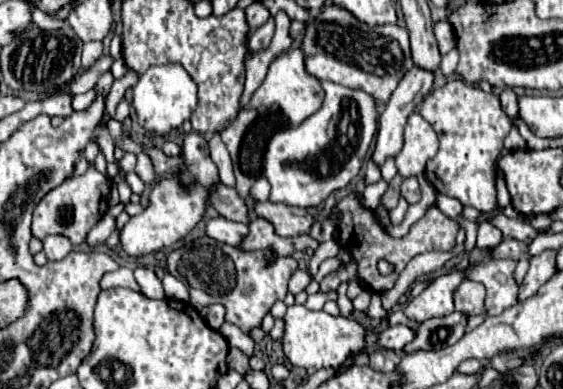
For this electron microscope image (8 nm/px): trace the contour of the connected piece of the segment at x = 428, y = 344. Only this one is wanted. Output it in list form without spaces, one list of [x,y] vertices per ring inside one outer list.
[[[454,311],[448,317],[442,319],[430,319],[420,323],[414,331],[416,337],[402,349],[404,353],[412,353],[412,351],[438,351],[438,345],[444,349],[446,345],[454,345],[466,329],[466,321],[468,317]]]

